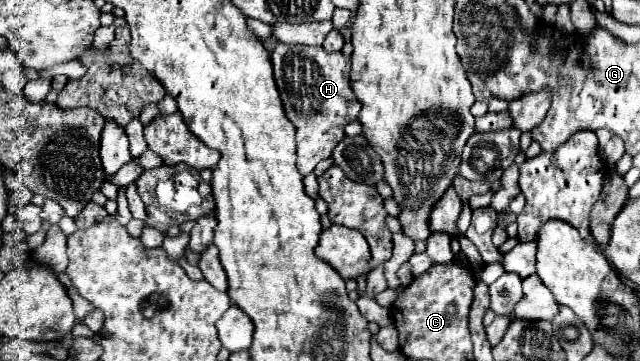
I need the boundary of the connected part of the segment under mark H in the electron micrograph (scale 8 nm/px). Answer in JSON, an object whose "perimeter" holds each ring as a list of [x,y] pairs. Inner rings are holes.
{"perimeter":[[[276,43],[270,59],[286,117],[296,127],[296,165],[302,175],[308,175],[322,159],[332,155],[334,147],[344,139],[344,127],[360,113],[360,101],[350,87],[350,61],[340,51],[326,53],[322,47],[286,43]]]}

